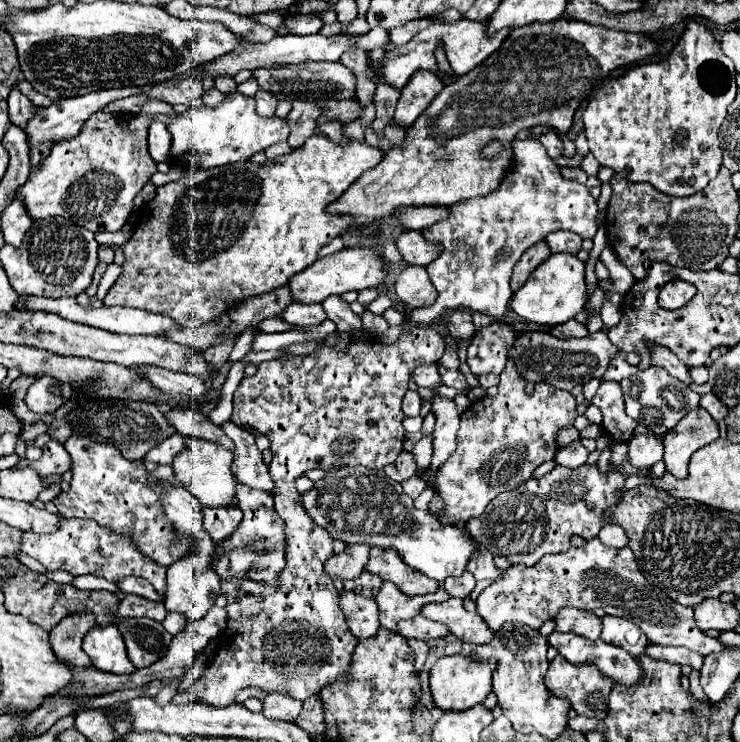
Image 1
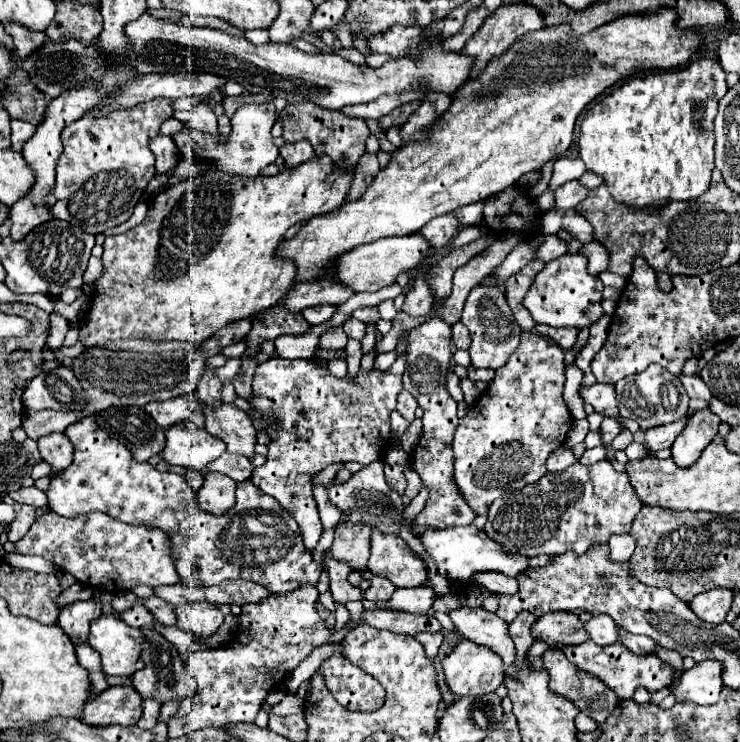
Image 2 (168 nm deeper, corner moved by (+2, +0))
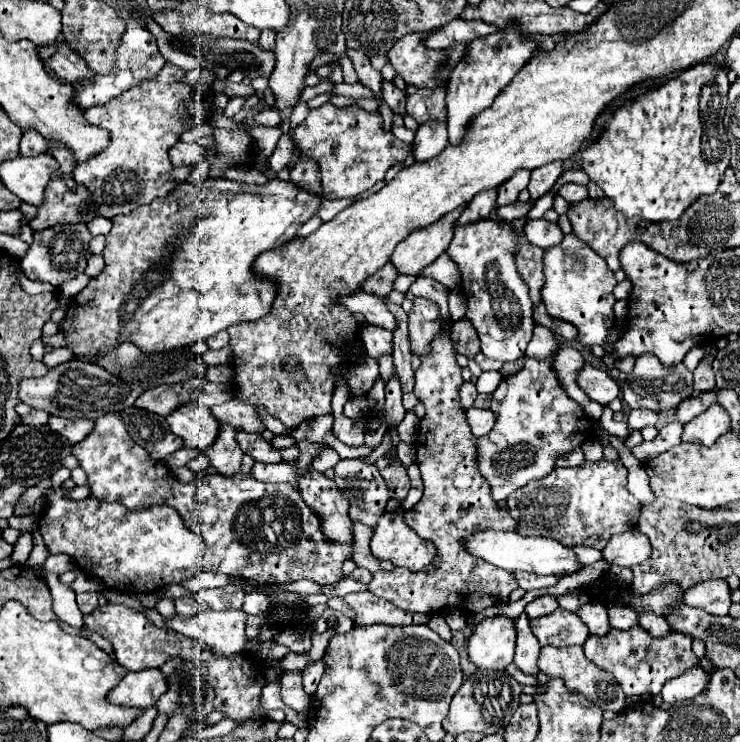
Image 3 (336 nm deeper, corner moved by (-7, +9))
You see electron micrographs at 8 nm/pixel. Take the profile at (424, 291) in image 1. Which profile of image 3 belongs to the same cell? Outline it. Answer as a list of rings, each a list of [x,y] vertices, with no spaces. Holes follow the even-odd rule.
[[[422,297],[414,299],[414,309],[408,315],[408,337],[410,351],[418,357],[432,353],[432,341],[440,333],[438,307]]]

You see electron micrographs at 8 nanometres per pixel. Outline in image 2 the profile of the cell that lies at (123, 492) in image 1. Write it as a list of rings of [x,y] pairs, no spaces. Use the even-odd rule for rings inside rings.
[[[93,416],[83,418],[77,424],[71,424],[71,428],[67,428],[65,434],[75,448],[73,464],[59,476],[51,478],[51,484],[45,492],[49,498],[49,510],[57,512],[59,516],[75,518],[89,512],[105,512],[127,524],[161,528],[169,534],[171,558],[175,560],[175,568],[185,586],[217,586],[223,580],[243,578],[261,584],[273,594],[283,594],[301,588],[303,584],[317,584],[321,566],[313,560],[309,552],[303,552],[303,540],[299,536],[299,526],[295,524],[293,516],[287,510],[283,510],[271,496],[263,494],[251,480],[237,484],[237,504],[235,508],[231,508],[231,516],[207,516],[195,504],[195,492],[187,486],[181,474],[159,472],[155,466],[147,462],[139,464],[131,460],[131,452],[121,442],[103,432],[95,424]]]

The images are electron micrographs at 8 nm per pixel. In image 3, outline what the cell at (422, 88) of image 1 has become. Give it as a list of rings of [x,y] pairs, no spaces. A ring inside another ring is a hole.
[[[428,121],[418,127],[416,139],[414,139],[414,159],[416,161],[428,161],[436,155],[440,155],[448,147],[448,135],[446,125]]]

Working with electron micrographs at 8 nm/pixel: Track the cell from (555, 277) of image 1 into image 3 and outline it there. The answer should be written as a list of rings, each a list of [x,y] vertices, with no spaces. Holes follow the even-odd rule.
[[[574,233],[564,235],[564,239],[544,251],[544,275],[546,283],[542,289],[542,301],[548,313],[556,319],[568,321],[578,329],[578,341],[586,343],[584,349],[592,345],[602,345],[614,329],[614,303],[616,297],[612,289],[616,287],[614,273],[608,269],[606,261],[590,249]]]

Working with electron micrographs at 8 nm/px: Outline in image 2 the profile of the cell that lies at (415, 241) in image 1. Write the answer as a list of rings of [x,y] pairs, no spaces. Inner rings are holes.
[[[451,214],[439,216],[439,218],[431,220],[431,224],[427,224],[427,228],[419,230],[419,234],[431,244],[433,250],[447,246],[457,232],[459,232],[459,222]]]

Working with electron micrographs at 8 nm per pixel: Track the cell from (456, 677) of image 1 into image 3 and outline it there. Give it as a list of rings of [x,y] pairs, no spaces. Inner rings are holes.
[[[506,615],[486,617],[476,625],[470,641],[470,659],[480,669],[506,669],[512,663],[516,645],[516,623]]]

